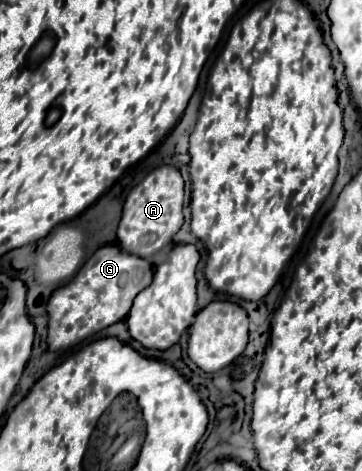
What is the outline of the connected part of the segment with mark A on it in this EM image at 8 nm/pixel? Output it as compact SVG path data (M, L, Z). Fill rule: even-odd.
M162 165L150 171L136 187L130 189L124 201L122 219L116 229L120 247L144 259L152 257L156 251L166 247L172 241L174 233L178 233L178 229L182 227L182 221L184 221L182 201L184 201L184 181L176 167Z

